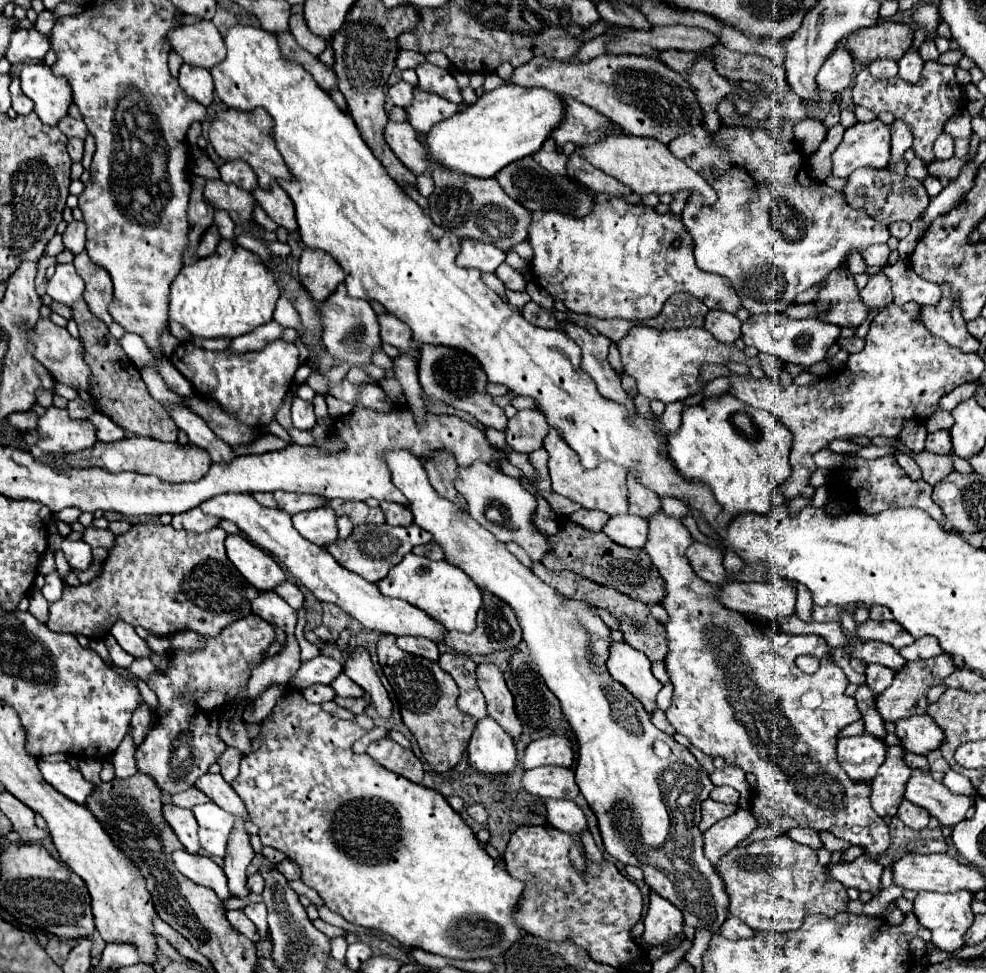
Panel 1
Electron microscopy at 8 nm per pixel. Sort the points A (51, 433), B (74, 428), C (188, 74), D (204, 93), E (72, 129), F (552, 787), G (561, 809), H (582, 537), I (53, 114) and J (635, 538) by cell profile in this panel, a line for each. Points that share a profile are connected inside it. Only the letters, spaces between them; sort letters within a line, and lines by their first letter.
A B
C D
E
F
G
H
I
J

